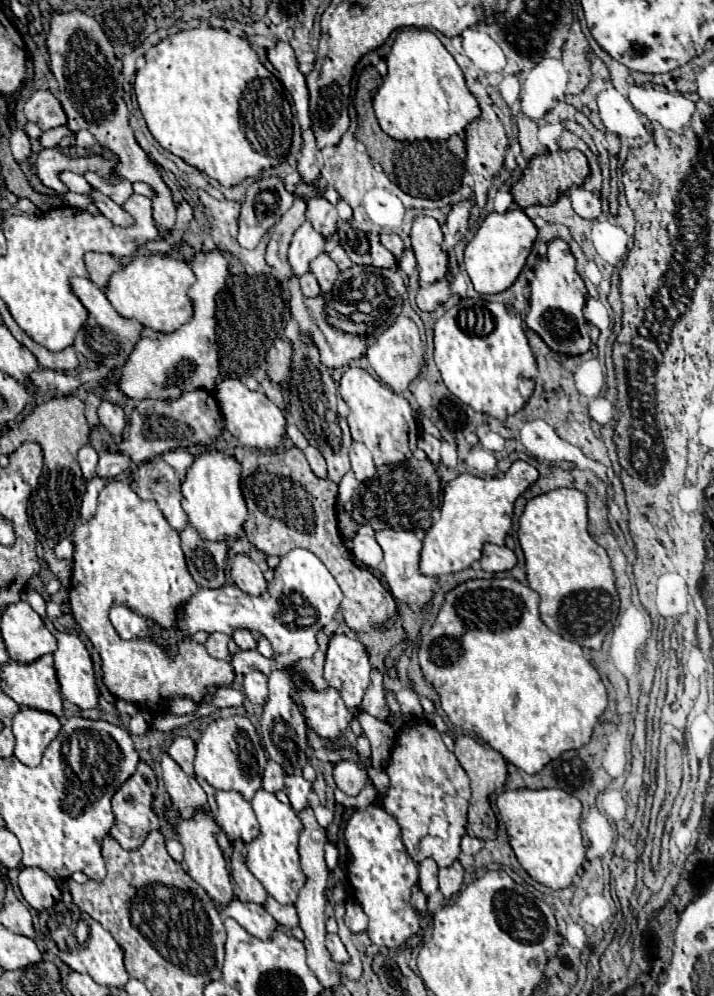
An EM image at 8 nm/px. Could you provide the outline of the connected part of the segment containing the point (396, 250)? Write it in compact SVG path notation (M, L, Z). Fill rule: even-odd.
M380 234L380 240L382 240L382 244L384 244L394 256L402 256L402 252L404 252L404 242L402 242L402 238L400 238L398 234Z

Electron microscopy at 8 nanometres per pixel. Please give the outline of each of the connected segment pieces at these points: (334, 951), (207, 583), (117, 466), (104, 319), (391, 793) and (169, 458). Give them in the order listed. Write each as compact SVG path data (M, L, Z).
M326 934L326 948L328 948L328 952L332 954L334 962L346 964L346 962L350 960L350 956L348 956L348 952L346 952L346 946L342 944L342 940L340 940L338 934Z
M188 526L180 532L186 564L200 588L220 588L224 584L224 568L228 546L224 542L206 542L198 532Z
M108 450L99 453L98 470L96 474L102 478L110 478L110 476L118 476L122 470L130 468L130 460L128 456L124 456L122 452L110 452Z
M72 278L72 290L80 298L80 302L86 306L86 310L90 312L86 324L82 326L82 330L80 330L80 334L76 336L76 342L74 342L74 348L76 348L78 356L82 356L88 362L94 362L98 366L104 364L106 368L112 368L112 370L120 368L120 364L124 364L124 360L128 360L128 356L132 354L132 348L136 346L136 340L140 340L144 326L138 320L122 318L112 308L106 294L98 286L94 286L92 280Z
M426 720L412 722L412 728L396 736L394 750L390 754L390 760L386 764L386 774L390 776L390 788L386 796L378 800L378 804L398 822L402 830L402 844L406 854L414 860L426 860L434 858L436 864L452 866L454 860L460 856L460 840L466 834L466 812L468 812L468 800L470 800L470 780L460 766L458 758L444 746L440 732Z
M172 450L172 452L164 452L162 454L162 460L168 462L176 470L176 474L178 474L180 480L184 480L186 470L188 470L188 464L192 464L194 456L190 452L186 452L186 450Z

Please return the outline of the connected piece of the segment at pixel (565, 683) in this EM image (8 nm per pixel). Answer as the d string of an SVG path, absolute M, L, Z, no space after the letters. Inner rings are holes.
M490 578L490 580L470 580L464 582L460 586L456 586L454 590L450 590L446 594L444 606L432 626L432 630L422 638L420 642L420 650L418 650L418 658L420 658L420 666L422 672L426 676L426 680L430 680L436 688L436 692L440 694L440 702L442 708L446 712L446 716L450 718L450 722L458 728L470 730L474 734L478 734L486 744L490 744L494 750L498 750L510 764L518 766L520 770L528 772L528 774L536 774L540 772L550 760L558 758L560 754L568 752L568 750L578 750L582 748L586 742L590 742L594 726L598 724L602 712L608 706L608 694L606 688L602 684L600 674L596 672L596 668L590 664L590 660L586 660L582 646L570 640L564 640L562 636L554 634L542 620L538 614L538 604L540 604L540 596L526 584L514 580L514 578Z

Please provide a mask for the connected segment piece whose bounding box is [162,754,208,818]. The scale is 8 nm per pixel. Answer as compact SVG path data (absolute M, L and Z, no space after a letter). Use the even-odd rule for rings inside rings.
M168 754L162 756L162 778L172 798L172 806L180 812L182 818L192 818L200 808L208 812L206 794L196 778L184 774L182 768Z

